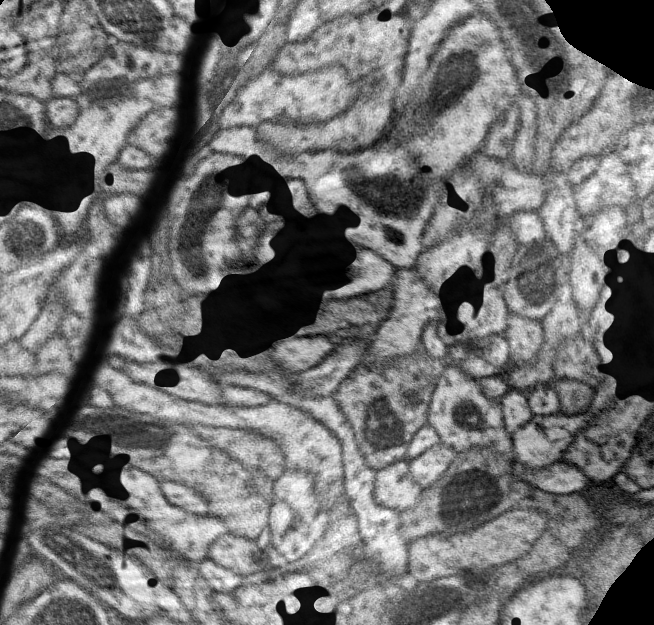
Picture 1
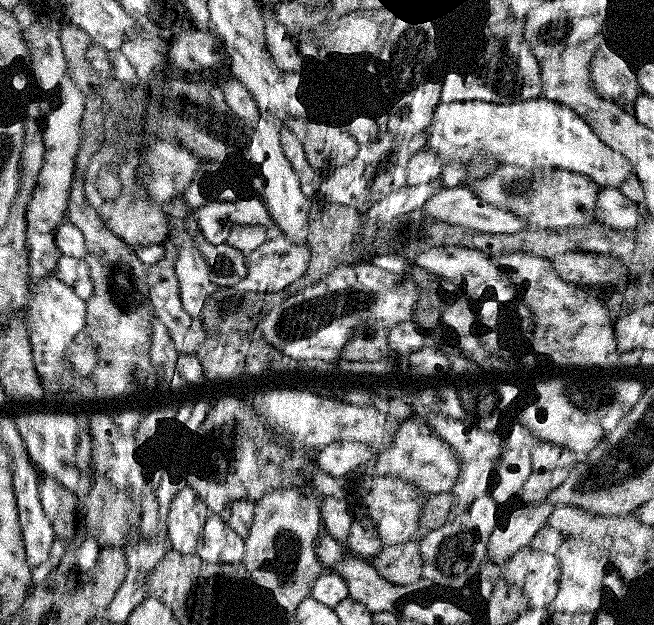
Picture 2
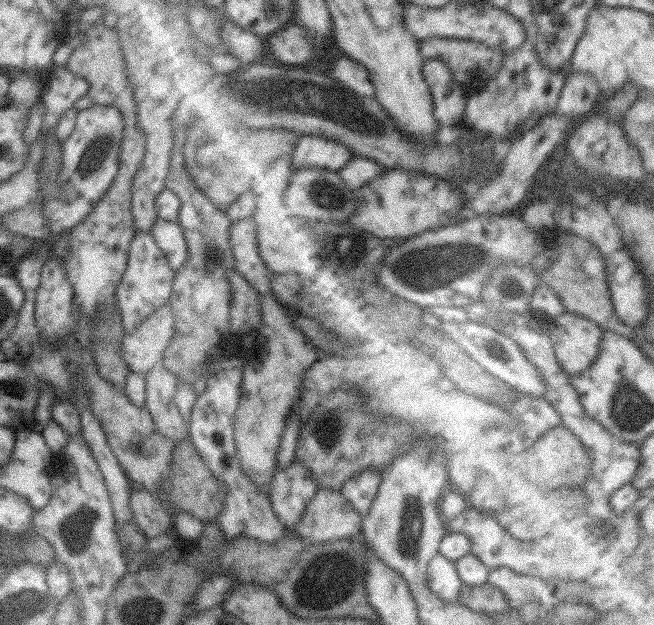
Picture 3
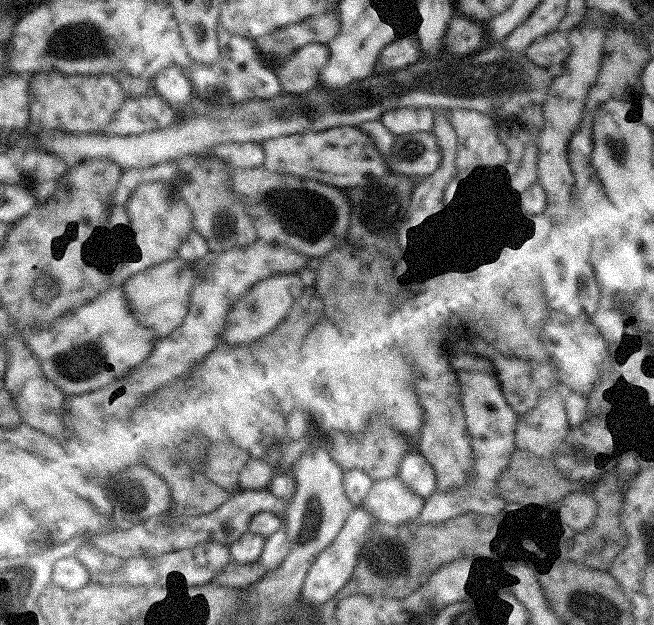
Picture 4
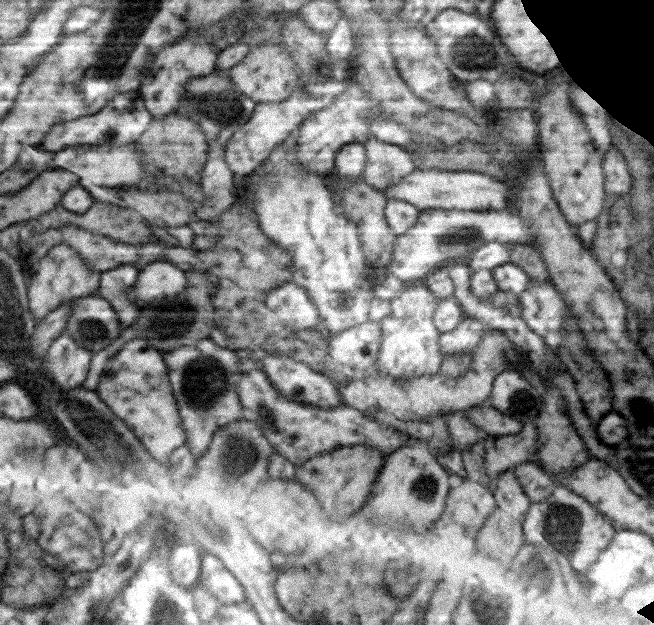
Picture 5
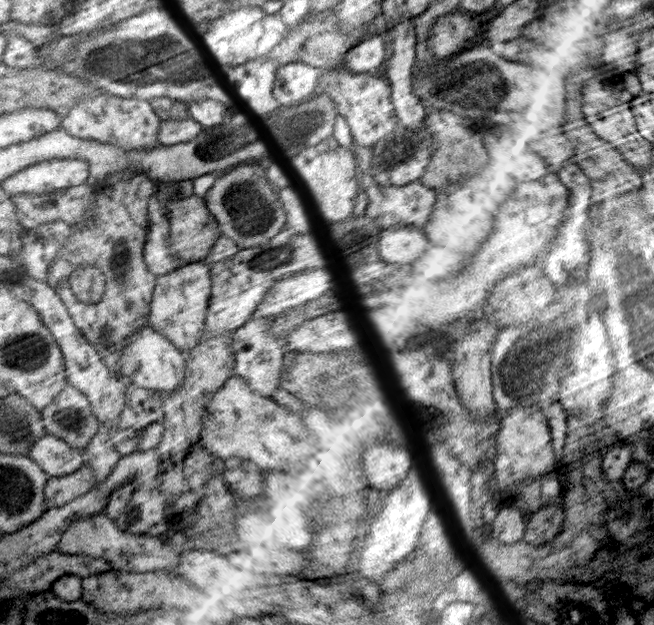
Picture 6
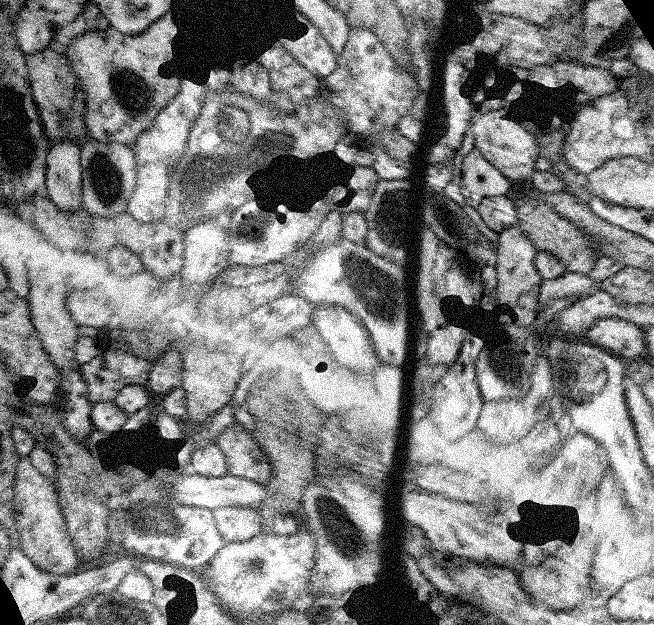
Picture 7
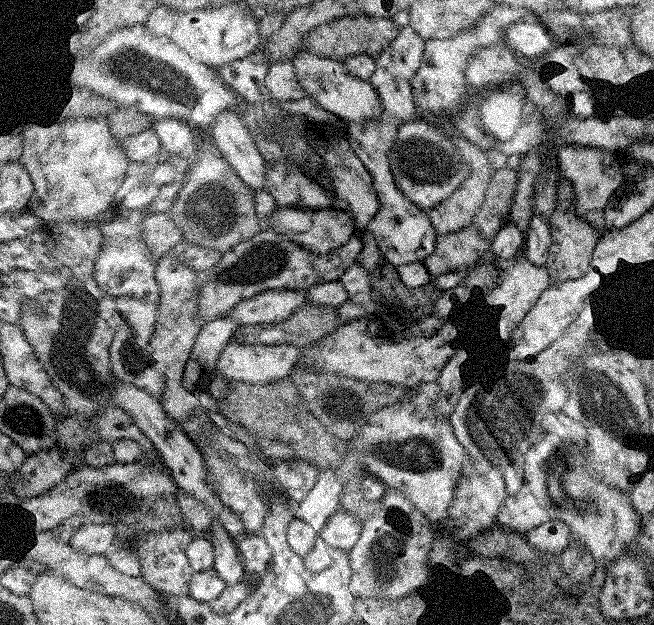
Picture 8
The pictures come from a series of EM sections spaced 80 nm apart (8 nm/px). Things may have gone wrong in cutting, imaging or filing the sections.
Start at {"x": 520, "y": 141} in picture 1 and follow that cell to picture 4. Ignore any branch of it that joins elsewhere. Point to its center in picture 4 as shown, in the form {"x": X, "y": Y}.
{"x": 35, "y": 442}

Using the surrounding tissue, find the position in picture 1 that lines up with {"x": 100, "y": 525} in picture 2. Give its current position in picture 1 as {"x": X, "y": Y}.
{"x": 331, "y": 573}

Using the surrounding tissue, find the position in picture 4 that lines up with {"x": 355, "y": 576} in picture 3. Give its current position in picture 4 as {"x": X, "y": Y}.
{"x": 361, "y": 553}

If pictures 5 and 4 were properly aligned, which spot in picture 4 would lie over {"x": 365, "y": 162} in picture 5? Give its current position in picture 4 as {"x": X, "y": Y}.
{"x": 408, "y": 484}

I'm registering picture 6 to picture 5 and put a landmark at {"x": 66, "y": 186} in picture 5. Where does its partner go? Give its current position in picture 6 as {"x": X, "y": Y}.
{"x": 552, "y": 164}

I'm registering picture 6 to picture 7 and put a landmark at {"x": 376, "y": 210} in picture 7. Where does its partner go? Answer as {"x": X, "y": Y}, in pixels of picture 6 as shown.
{"x": 227, "y": 221}

